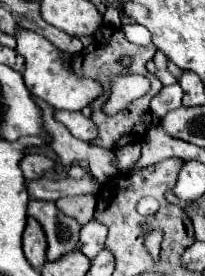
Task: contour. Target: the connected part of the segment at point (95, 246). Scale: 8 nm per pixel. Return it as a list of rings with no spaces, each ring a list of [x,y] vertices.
[[[90,218],[90,222],[84,224],[80,232],[80,250],[92,260],[104,248],[104,240],[106,240],[106,228],[100,226],[100,222],[96,222],[94,218]]]

